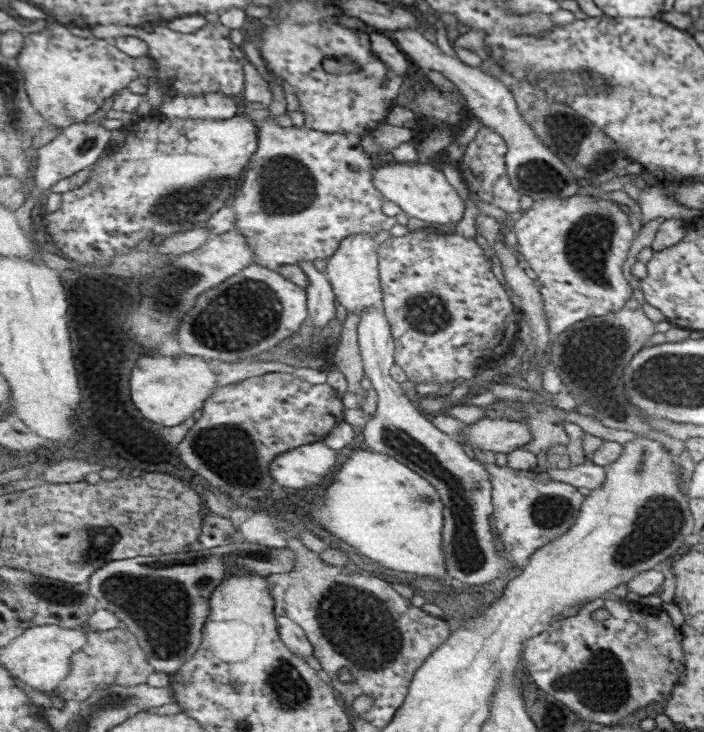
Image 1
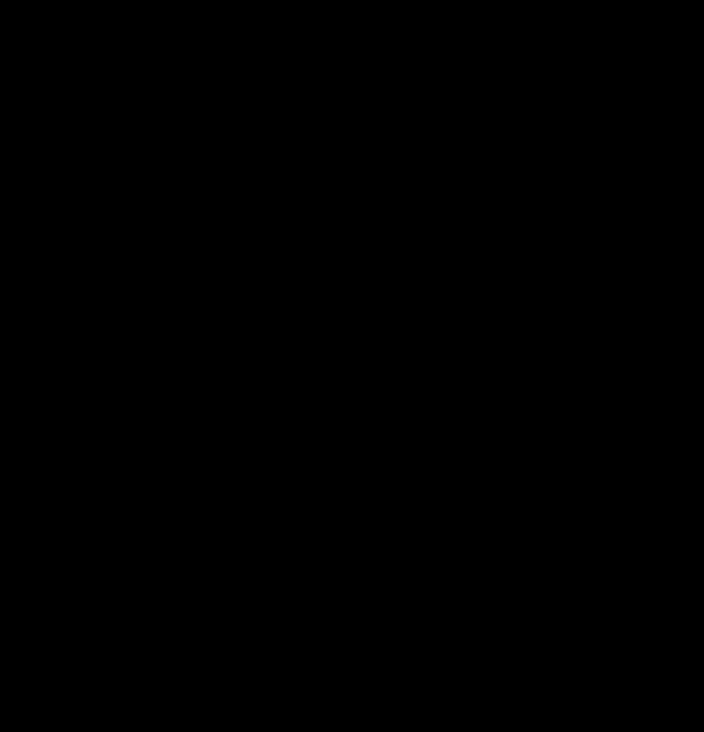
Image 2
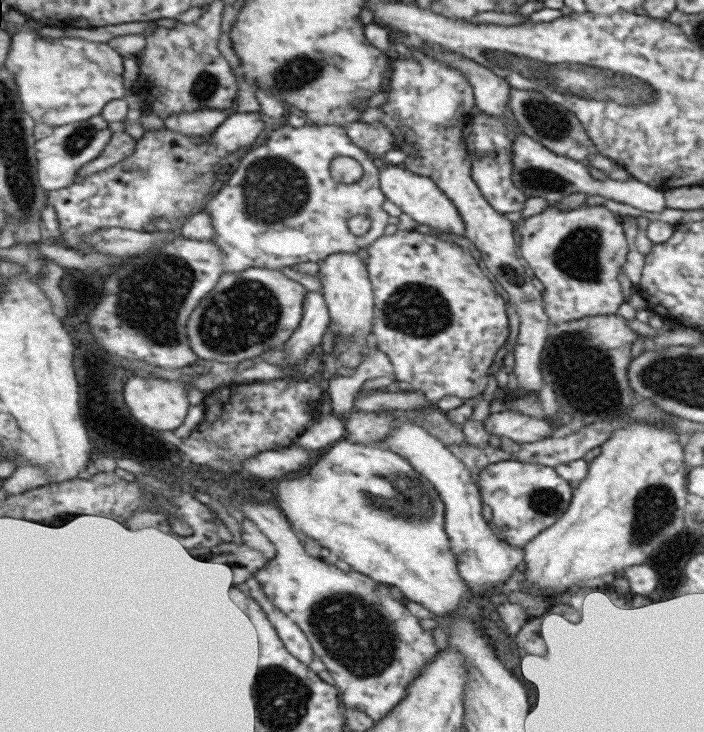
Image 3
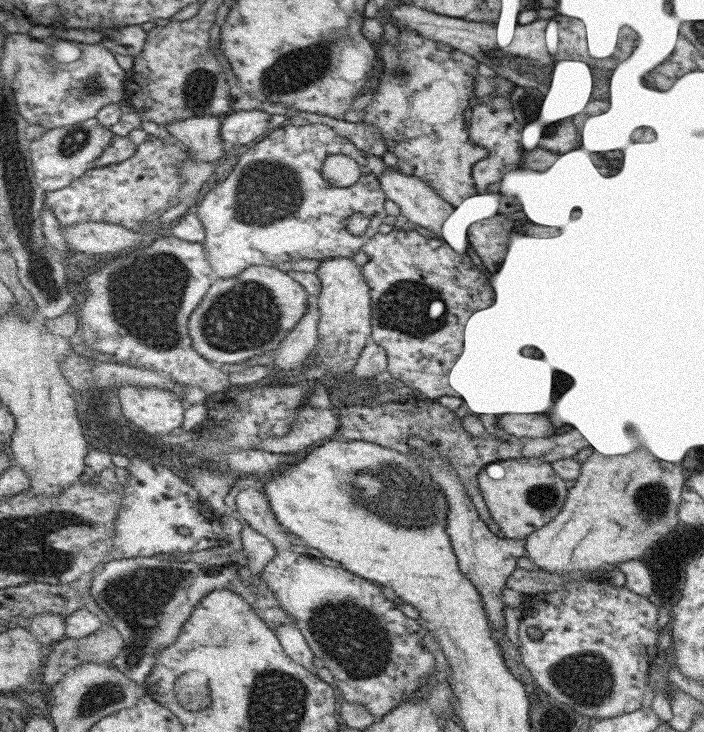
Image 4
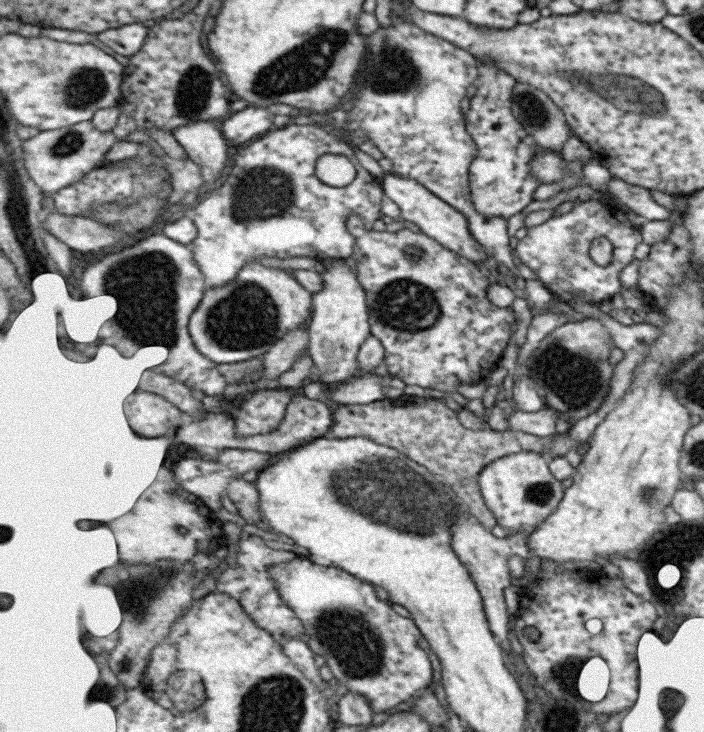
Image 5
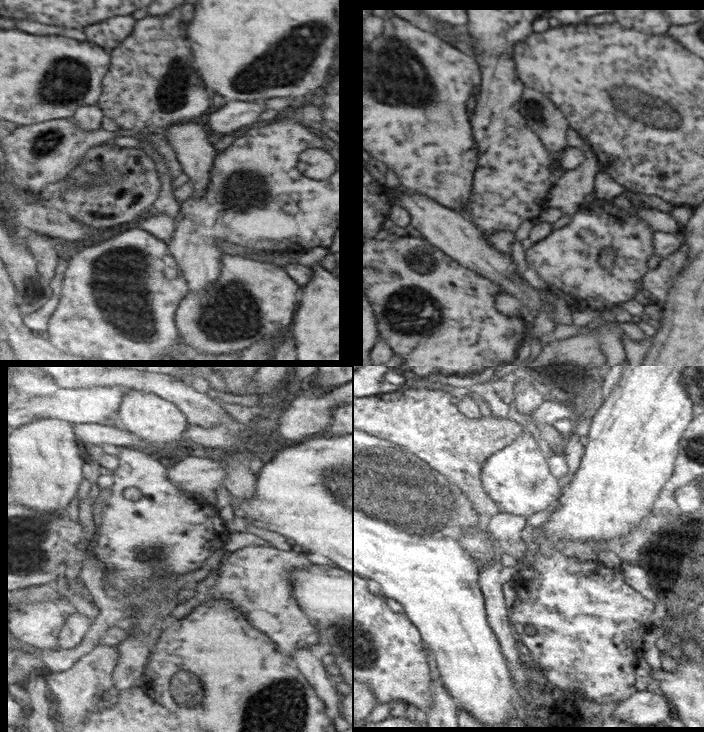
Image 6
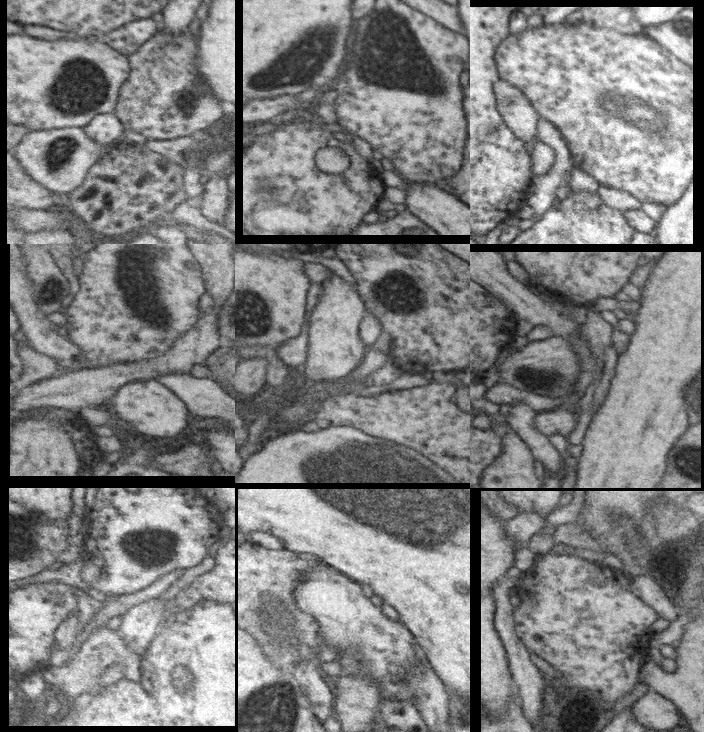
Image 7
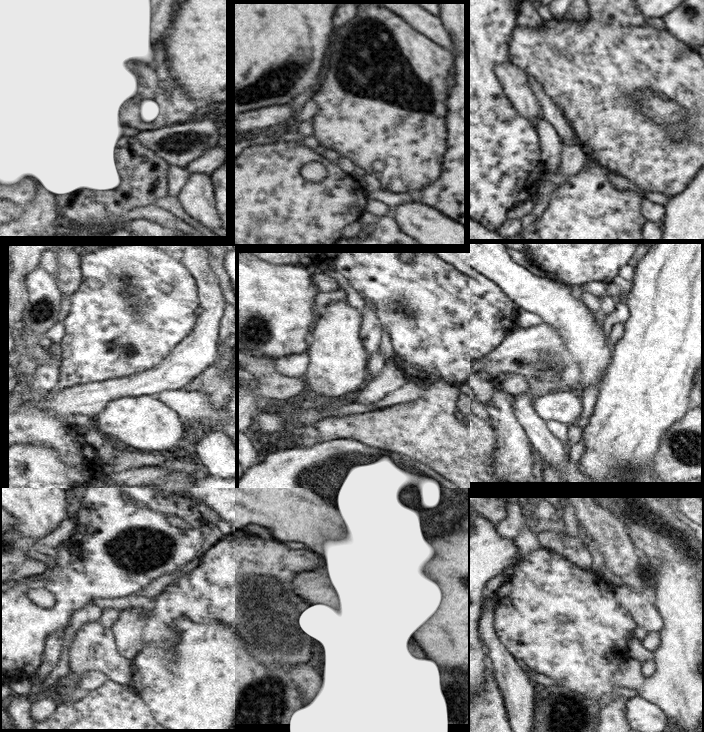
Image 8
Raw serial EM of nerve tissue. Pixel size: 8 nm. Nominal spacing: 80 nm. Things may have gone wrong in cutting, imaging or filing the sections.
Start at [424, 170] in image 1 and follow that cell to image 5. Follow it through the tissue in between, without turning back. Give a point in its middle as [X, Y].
[419, 204]

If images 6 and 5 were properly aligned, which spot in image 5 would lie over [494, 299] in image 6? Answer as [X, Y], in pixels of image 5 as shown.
[484, 289]

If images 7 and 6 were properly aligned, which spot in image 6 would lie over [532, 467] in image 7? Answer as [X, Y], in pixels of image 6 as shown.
[537, 454]

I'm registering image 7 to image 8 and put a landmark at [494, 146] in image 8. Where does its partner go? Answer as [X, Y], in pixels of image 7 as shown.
[482, 159]

